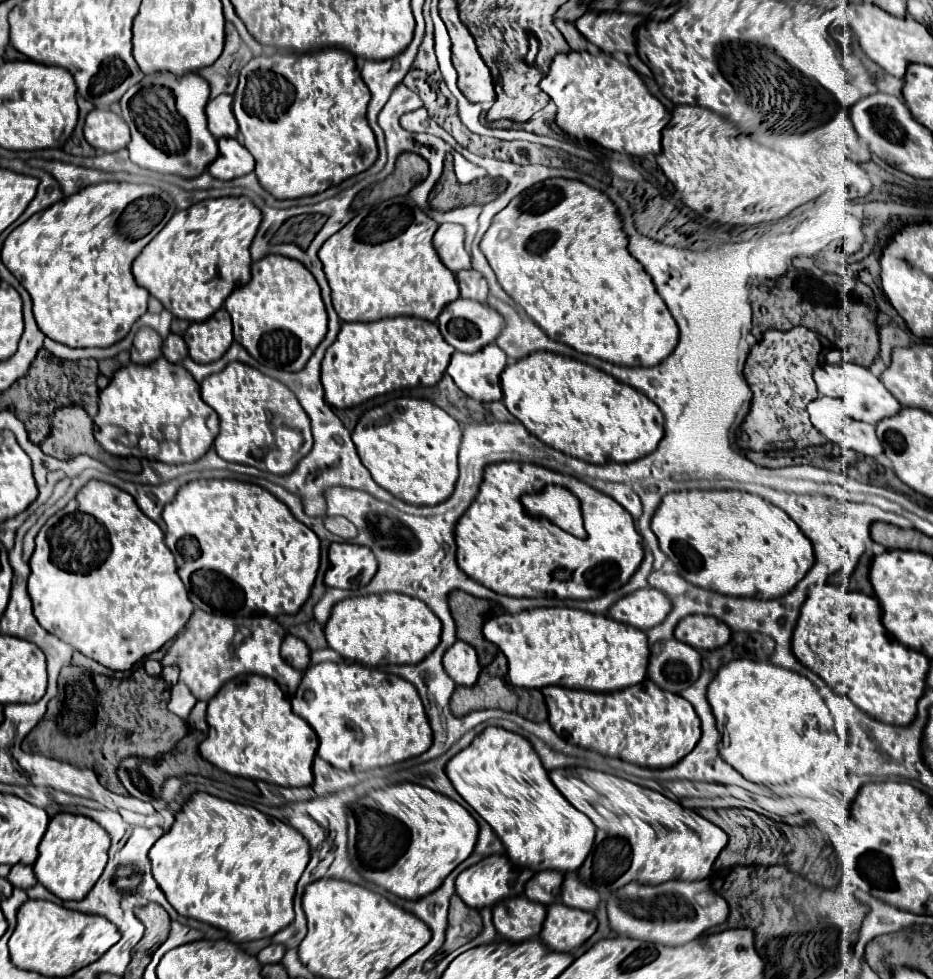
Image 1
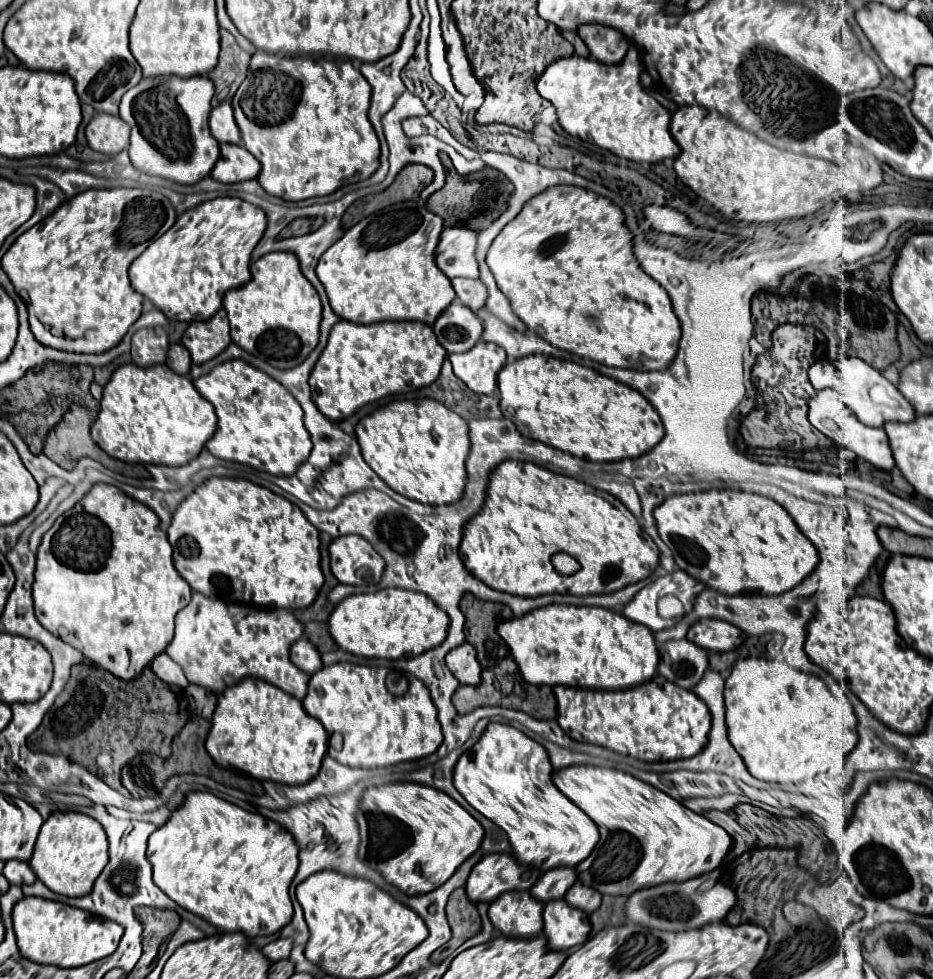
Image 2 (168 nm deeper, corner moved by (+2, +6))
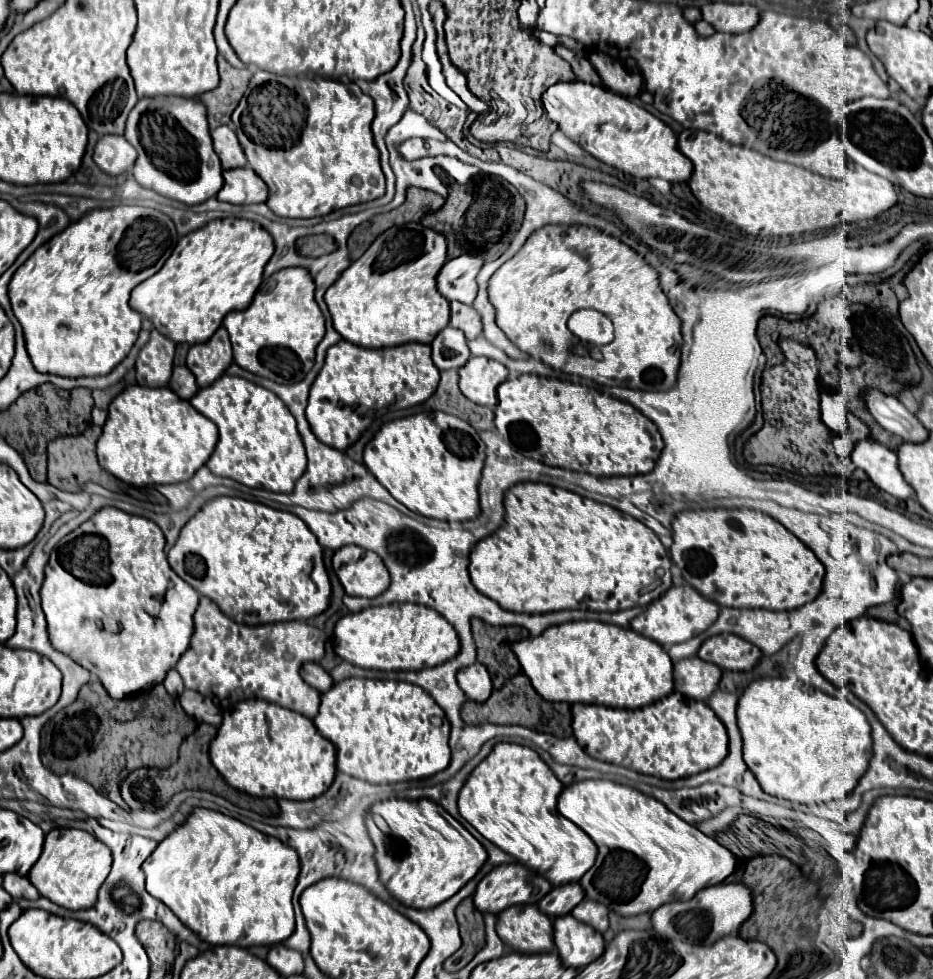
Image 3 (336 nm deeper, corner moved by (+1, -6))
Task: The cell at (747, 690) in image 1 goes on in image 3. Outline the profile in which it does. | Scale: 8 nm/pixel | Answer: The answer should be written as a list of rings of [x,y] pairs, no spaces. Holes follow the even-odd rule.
[[[764,677],[764,679],[752,681],[744,689],[744,693],[740,695],[740,701],[738,701],[738,727],[740,727],[742,739],[744,739],[744,759],[746,759],[746,765],[756,775],[756,779],[760,781],[762,789],[768,795],[782,797],[782,799],[788,799],[788,801],[796,801],[798,803],[798,777],[814,777],[812,787],[806,787],[806,781],[804,781],[804,805],[846,799],[854,791],[854,787],[858,785],[860,777],[866,773],[868,763],[870,763],[870,757],[872,757],[872,729],[870,729],[870,723],[866,721],[866,715],[858,707],[854,707],[848,699],[838,699],[838,697],[826,695],[826,693],[822,693],[822,691],[810,687],[810,685],[800,683],[800,679],[796,679],[796,677]]]

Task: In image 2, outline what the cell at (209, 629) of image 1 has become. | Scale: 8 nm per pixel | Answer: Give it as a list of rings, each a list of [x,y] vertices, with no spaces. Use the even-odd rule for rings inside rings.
[[[193,593],[189,605],[181,609],[175,617],[175,637],[167,645],[165,653],[177,665],[181,665],[189,683],[205,687],[215,695],[219,695],[225,687],[237,683],[243,677],[257,677],[277,685],[285,693],[293,695],[295,699],[303,699],[309,675],[297,669],[289,661],[289,647],[293,641],[301,637],[303,637],[303,625],[287,609],[261,609],[261,607],[237,605],[237,603],[221,603],[221,599],[209,599],[205,595]]]

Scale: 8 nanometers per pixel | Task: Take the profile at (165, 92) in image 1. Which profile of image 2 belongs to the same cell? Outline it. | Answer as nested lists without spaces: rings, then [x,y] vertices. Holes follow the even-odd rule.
[[[177,75],[145,77],[131,87],[121,97],[119,115],[131,127],[129,157],[133,167],[183,185],[193,185],[209,175],[213,163],[219,159],[219,143],[207,125],[213,93],[213,83],[205,75],[193,75],[189,79]]]

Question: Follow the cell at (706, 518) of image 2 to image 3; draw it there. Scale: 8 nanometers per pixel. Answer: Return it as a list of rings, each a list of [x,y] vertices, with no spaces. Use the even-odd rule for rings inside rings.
[[[708,509],[708,511],[684,511],[672,523],[674,545],[670,547],[672,561],[682,571],[682,577],[698,589],[706,599],[722,607],[738,609],[770,609],[792,611],[808,601],[814,601],[822,589],[824,565],[818,557],[790,531],[768,515],[760,515],[750,509]]]

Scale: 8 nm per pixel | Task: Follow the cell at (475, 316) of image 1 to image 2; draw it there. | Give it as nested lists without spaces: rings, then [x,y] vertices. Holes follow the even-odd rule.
[[[453,301],[433,323],[433,331],[447,353],[469,351],[483,335],[483,321],[461,301]]]

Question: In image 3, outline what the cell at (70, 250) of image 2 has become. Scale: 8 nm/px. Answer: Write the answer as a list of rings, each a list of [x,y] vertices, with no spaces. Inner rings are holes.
[[[120,205],[112,209],[88,211],[80,221],[70,223],[66,231],[42,245],[14,273],[8,287],[12,311],[22,325],[32,365],[40,373],[70,379],[110,373],[128,355],[140,333],[142,317],[128,305],[132,289],[162,269],[176,243],[178,233],[168,215],[156,209]]]

